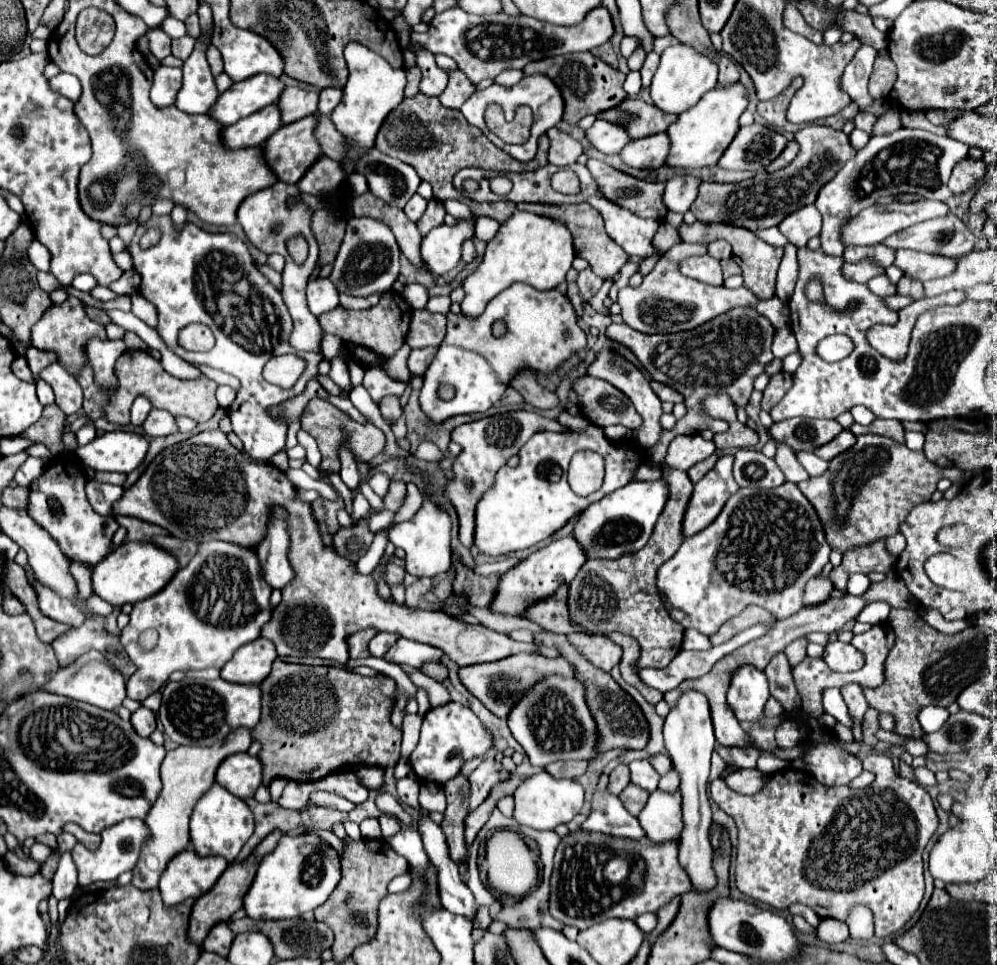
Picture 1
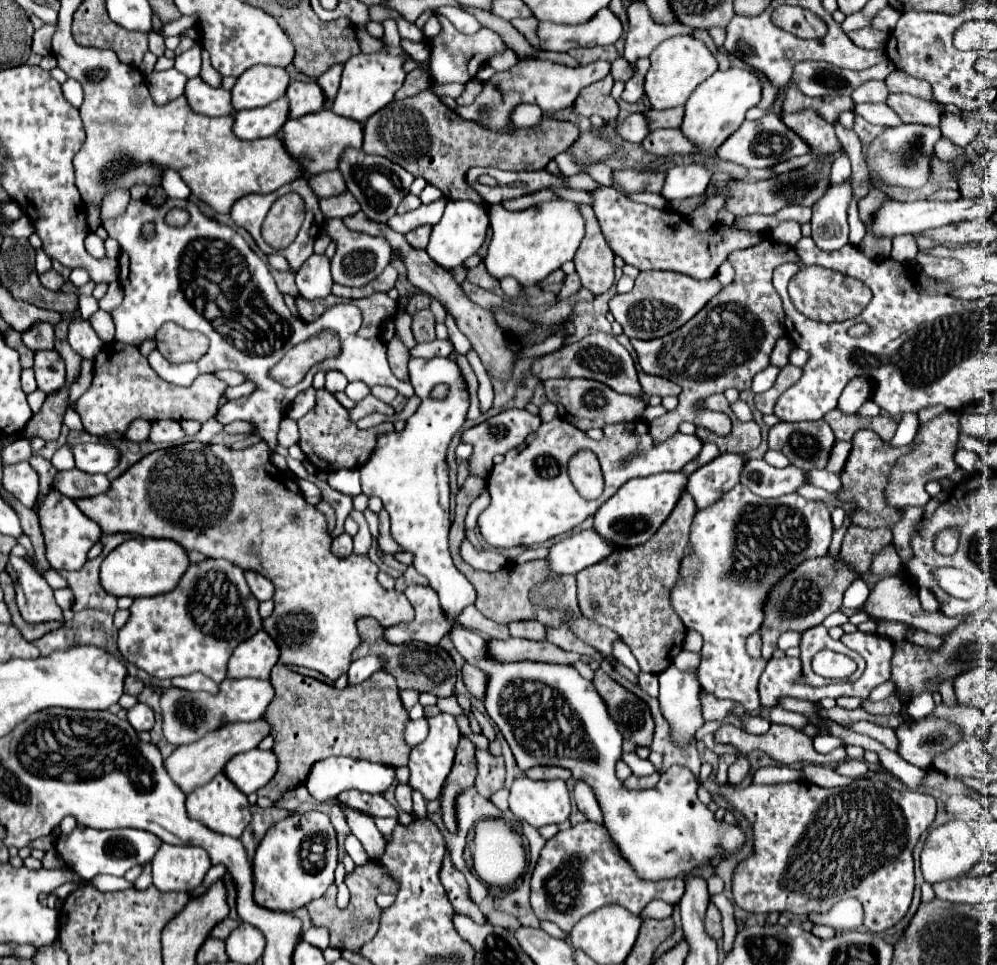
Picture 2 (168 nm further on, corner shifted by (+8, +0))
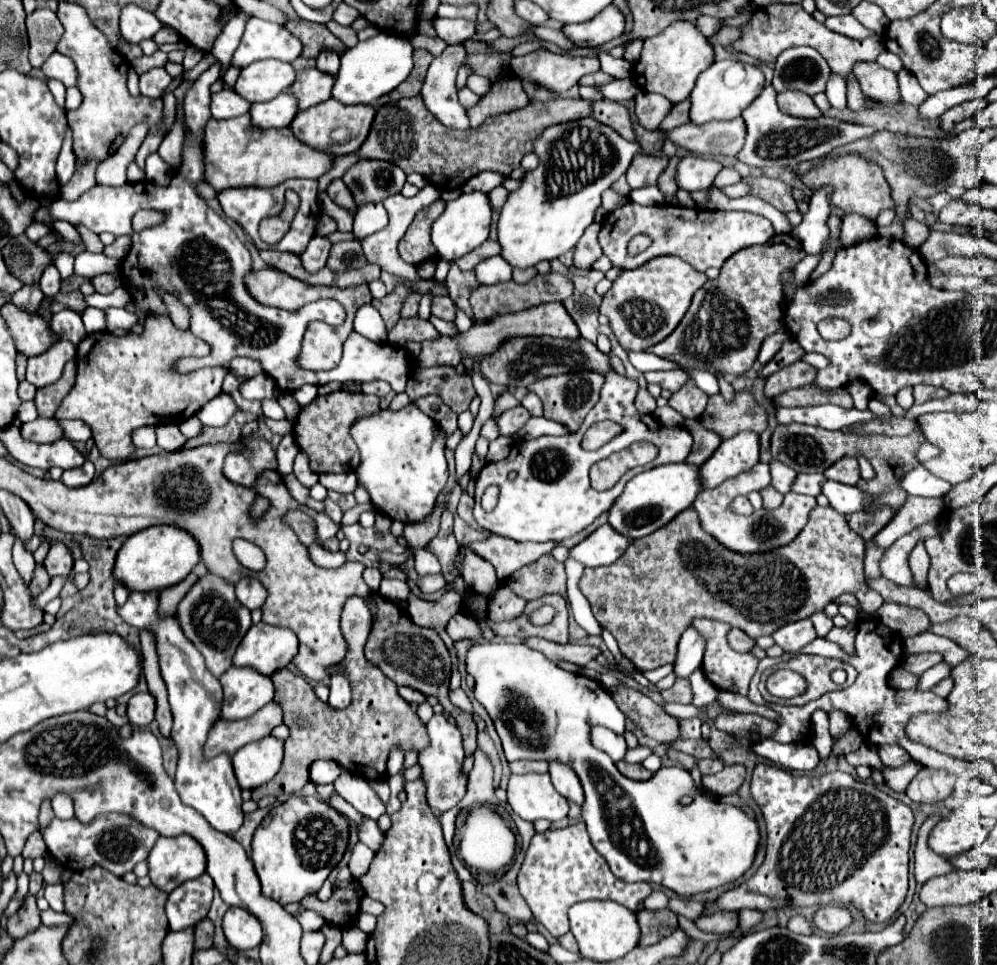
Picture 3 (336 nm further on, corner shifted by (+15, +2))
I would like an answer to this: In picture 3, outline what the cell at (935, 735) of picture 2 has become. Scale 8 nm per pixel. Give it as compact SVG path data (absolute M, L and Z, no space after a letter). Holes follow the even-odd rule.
M886 744L886 746L878 746L878 754L882 758L882 762L890 768L898 768L904 766L906 762L910 762L910 754L898 746L898 744Z

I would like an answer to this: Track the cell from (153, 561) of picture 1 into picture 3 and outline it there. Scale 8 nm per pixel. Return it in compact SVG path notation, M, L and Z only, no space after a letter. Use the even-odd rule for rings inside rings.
M154 526L128 536L128 540L122 544L116 556L112 576L130 592L160 592L182 582L198 564L198 560L200 554L196 548L196 540L192 540L192 536L188 536L180 528Z

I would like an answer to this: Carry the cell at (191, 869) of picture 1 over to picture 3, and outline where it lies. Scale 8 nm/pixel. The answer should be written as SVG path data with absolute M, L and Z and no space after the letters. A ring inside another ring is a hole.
M160 836L148 856L148 876L164 892L206 872L206 854L190 836Z

